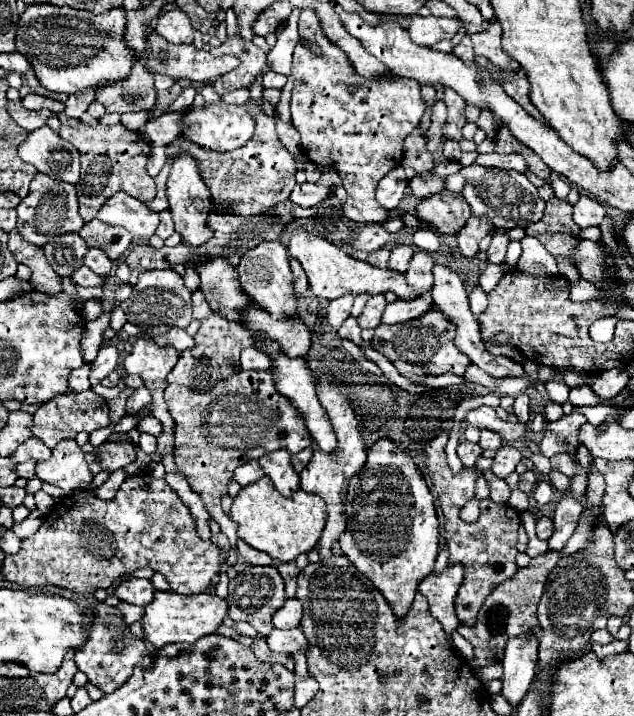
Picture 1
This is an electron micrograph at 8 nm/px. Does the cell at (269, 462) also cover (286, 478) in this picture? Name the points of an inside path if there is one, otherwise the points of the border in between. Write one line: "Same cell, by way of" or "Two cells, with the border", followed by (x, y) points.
Same cell, by way of (281, 482)

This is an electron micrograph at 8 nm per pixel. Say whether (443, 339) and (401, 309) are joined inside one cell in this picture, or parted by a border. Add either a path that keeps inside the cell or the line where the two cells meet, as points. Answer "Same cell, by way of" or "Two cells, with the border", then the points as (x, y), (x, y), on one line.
Two cells, with the border (381, 324), (393, 325), (408, 322), (409, 320), (418, 318), (420, 317), (420, 315), (425, 314), (425, 312), (427, 310), (430, 310), (433, 305)

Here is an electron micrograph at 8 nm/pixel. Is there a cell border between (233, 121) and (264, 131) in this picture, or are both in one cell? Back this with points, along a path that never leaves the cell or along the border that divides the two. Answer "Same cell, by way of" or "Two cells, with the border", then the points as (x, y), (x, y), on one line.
Two cells, with the border (189, 142), (194, 142), (199, 146), (218, 150), (219, 152), (228, 152), (244, 146), (253, 135), (254, 120), (243, 105)

